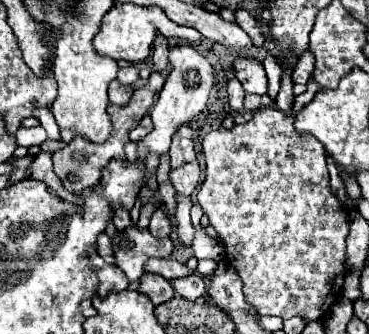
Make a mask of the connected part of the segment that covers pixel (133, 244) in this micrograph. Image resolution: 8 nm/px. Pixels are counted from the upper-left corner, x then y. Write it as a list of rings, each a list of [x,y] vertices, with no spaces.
[[[130,225],[126,231],[120,231],[118,237],[114,237],[114,257],[116,265],[126,273],[130,281],[138,281],[140,275],[144,273],[144,261],[150,257],[170,257],[172,253],[172,241],[166,239],[156,239],[148,231],[136,231],[136,225]]]

